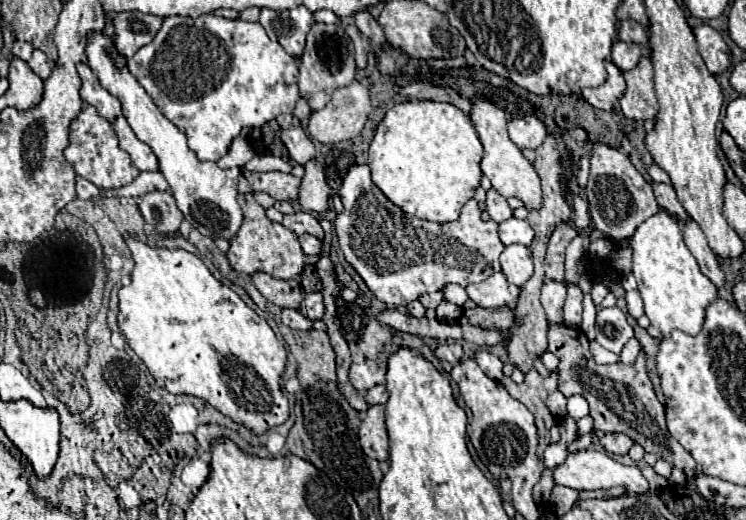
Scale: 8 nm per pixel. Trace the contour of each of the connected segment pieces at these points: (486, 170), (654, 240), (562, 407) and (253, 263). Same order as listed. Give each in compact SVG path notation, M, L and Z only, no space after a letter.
M476 97L472 101L472 111L470 119L478 131L478 137L484 145L484 155L482 155L482 173L490 179L492 187L504 195L504 197L518 197L526 203L528 209L538 209L542 205L542 191L540 191L540 179L534 171L534 167L528 163L528 159L522 155L522 151L510 141L508 131L506 131L506 113L496 107L492 101L486 97Z
M660 209L656 215L638 225L630 237L630 249L634 257L632 275L638 281L638 291L644 299L650 323L658 327L664 337L668 337L672 329L696 335L704 323L704 307L718 297L718 291L712 281L700 273L694 255L684 243L684 233L678 221Z
M558 390L549 395L546 404L551 413L557 418L563 418L567 414L566 412L567 399Z
M252 193L238 195L238 203L244 211L244 223L236 235L234 241L230 241L230 251L228 251L228 261L232 269L238 273L256 273L256 271L266 271L278 279L296 279L302 269L304 269L304 251L300 249L296 233L288 231L284 225L274 223L266 217L264 207L254 199Z

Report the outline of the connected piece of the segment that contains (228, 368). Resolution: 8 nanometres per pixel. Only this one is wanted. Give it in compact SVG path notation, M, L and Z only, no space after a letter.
M126 235L126 243L128 243L130 251L132 251L132 257L134 257L136 267L134 267L134 273L132 273L132 283L130 283L128 287L122 287L122 289L118 291L118 297L120 297L118 325L120 325L120 331L124 333L128 345L132 347L132 351L142 359L142 363L148 367L148 371L154 375L154 379L156 379L158 383L162 383L164 389L170 391L170 393L174 393L174 395L192 395L192 397L204 399L206 403L210 403L212 407L216 407L222 415L226 415L226 417L230 417L232 421L236 421L236 423L244 425L244 427L248 427L254 435L262 435L262 433L266 433L270 427L278 427L278 425L282 425L284 421L288 421L288 417L290 417L290 403L288 403L288 397L284 395L282 385L280 385L282 373L284 373L284 369L286 369L286 355L288 355L288 353L286 353L284 345L276 339L276 335L274 335L272 327L266 323L266 319L260 317L260 315L256 315L230 287L226 287L226 285L222 285L220 281L216 281L214 275L208 271L208 267L206 267L196 255L192 255L192 253L188 253L188 251L182 251L182 249L170 251L170 249L150 247L150 245L146 245L146 243L138 241L138 239L132 237L132 235Z

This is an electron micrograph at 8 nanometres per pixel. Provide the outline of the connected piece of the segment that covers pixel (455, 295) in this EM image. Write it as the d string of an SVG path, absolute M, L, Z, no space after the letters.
M446 285L444 287L444 297L446 301L462 307L466 301L468 301L468 295L466 295L466 289L460 287L460 285Z

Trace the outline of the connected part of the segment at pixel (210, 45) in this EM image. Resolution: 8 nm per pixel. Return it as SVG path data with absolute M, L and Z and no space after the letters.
M216 15L192 17L166 17L152 43L144 45L132 59L128 59L130 73L152 97L162 115L172 121L186 137L190 149L200 161L218 161L226 155L230 141L242 129L262 127L280 113L292 113L300 91L296 85L298 63L296 59L272 41L260 23L242 19L224 19Z

